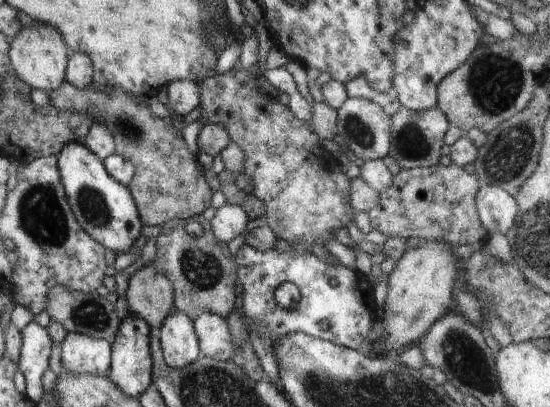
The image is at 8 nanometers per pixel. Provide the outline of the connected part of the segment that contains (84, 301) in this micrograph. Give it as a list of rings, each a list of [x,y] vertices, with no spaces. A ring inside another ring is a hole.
[[[53,285],[53,288],[49,290],[47,314],[52,320],[66,328],[68,333],[85,334],[91,338],[107,340],[111,345],[117,336],[121,321],[115,314],[113,302],[107,300],[107,297],[101,297],[96,291],[84,293],[69,290],[65,288],[65,285]]]

